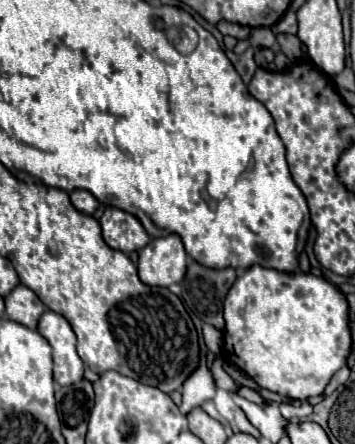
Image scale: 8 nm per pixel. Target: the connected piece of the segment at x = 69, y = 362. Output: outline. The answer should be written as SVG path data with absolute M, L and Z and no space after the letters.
M44 311L38 321L38 333L50 343L54 357L54 379L60 385L72 385L82 379L84 365L76 353L76 335L70 323L54 311Z

